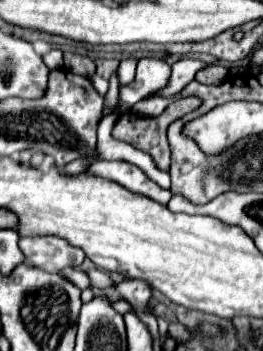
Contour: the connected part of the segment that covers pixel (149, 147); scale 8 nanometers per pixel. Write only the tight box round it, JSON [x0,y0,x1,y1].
[113,97,201,170]

